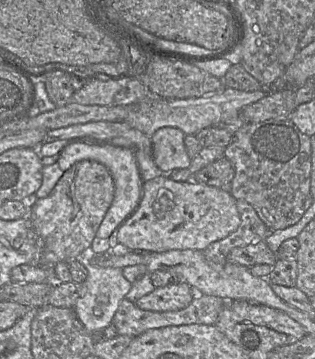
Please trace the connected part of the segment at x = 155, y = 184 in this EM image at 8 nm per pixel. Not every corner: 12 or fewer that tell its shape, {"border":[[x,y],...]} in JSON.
{"border":[[165,174],[117,229],[132,251],[201,250],[241,223],[229,191]]}

